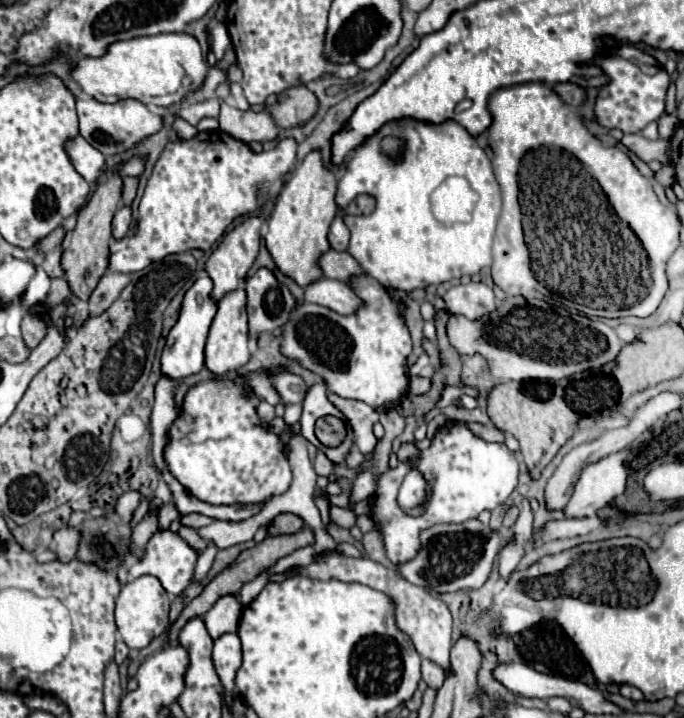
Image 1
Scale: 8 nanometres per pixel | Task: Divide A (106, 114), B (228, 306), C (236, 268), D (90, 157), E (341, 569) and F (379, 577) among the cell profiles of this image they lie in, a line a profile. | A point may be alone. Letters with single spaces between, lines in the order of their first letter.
A
B
C
D
E F

